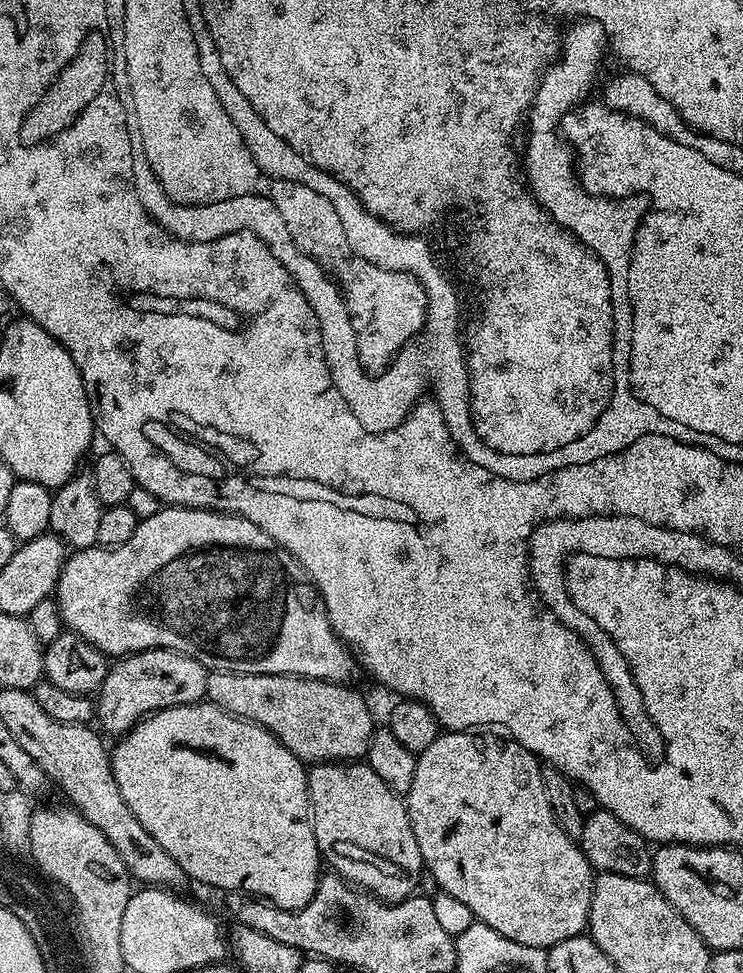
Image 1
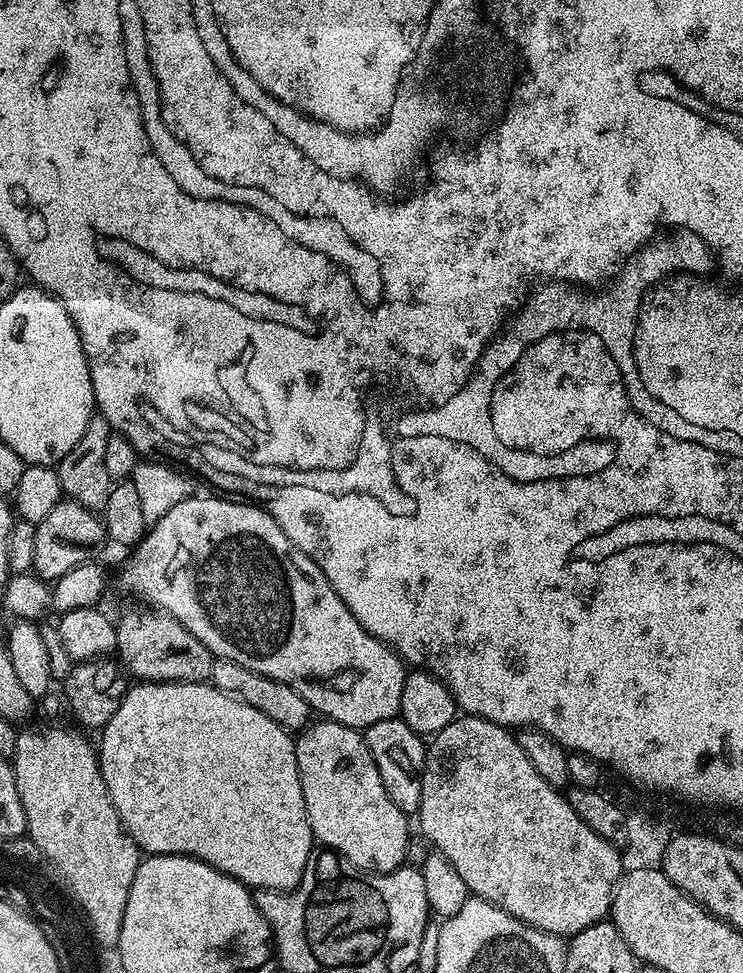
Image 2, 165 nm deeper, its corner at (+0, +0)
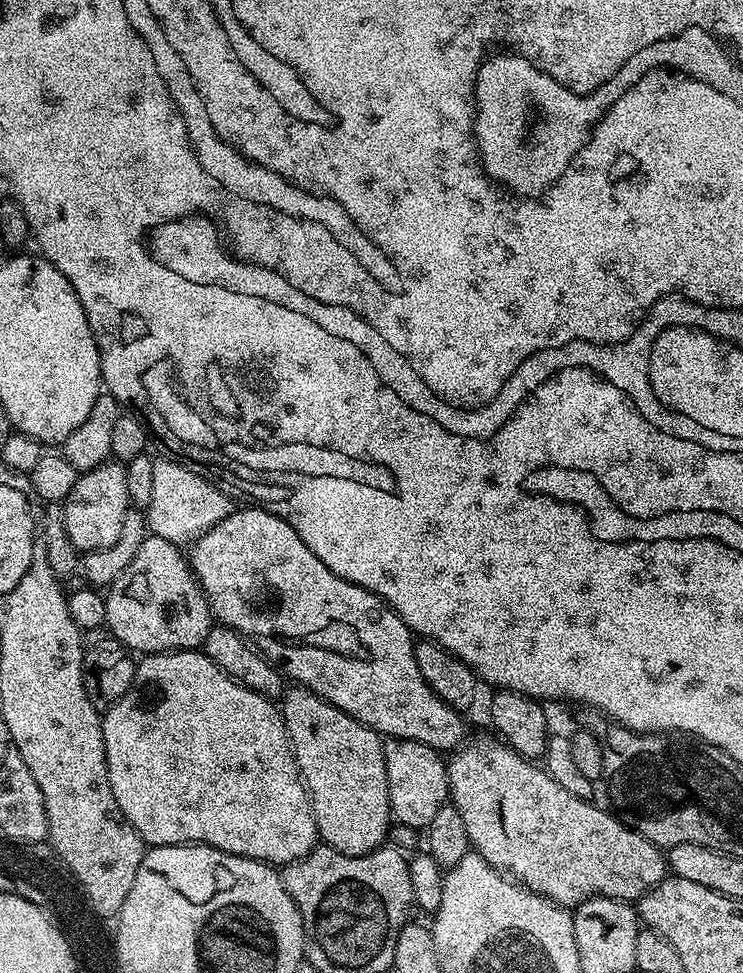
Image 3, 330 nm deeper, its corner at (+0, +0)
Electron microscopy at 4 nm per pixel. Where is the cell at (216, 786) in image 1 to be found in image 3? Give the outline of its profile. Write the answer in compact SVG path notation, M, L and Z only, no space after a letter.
M181 650L145 655L137 663L130 690L126 690L123 698L103 713L102 723L106 766L110 790L114 790L114 802L118 802L118 810L122 810L122 814L130 822L130 826L134 826L145 845L208 844L223 852L261 860L262 863L273 866L292 864L317 847L318 833L312 813L312 801L308 799L308 790L300 779L300 768L296 765L296 756L292 752L292 744L288 741L288 731L279 707L269 697L250 690L239 680L229 678L218 666L214 666L214 662L210 662L204 651Z

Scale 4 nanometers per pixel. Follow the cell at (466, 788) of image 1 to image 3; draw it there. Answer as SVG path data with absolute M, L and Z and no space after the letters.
M495 735L471 740L447 757L448 794L462 818L469 845L490 867L569 910L594 896L636 902L664 880L665 853L645 836L626 827L611 811L603 812L592 805L591 799L583 800L570 794L570 790L562 790L539 763L519 756L507 744L498 742Z

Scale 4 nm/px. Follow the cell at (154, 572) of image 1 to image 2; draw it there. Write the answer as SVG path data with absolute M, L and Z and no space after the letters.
M192 494L184 501L178 502L172 510L162 515L162 518L151 525L144 533L144 539L131 549L128 561L124 564L124 569L120 572L120 584L132 596L137 596L140 600L145 600L149 609L162 612L166 616L178 621L206 650L210 650L213 657L230 662L238 662L238 666L246 666L246 670L254 670L266 678L274 678L278 682L288 684L296 691L301 698L308 703L309 709L321 717L333 720L339 724L345 724L357 730L369 728L374 722L383 720L394 720L400 715L400 703L402 702L402 686L406 675L405 661L400 659L400 655L387 644L382 643L376 636L371 636L366 629L350 614L346 602L338 598L334 586L322 574L320 567L312 561L278 526L278 522L263 507L252 502L237 502L232 498L221 498L216 496L197 496Z

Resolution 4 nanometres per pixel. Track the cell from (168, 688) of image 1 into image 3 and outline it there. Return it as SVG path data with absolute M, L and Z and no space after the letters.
M151 534L145 535L130 566L118 574L115 582L107 585L104 596L107 631L112 631L109 632L111 639L119 640L133 653L199 649L213 626L212 609L192 574L189 557L180 552L179 544L171 544Z

